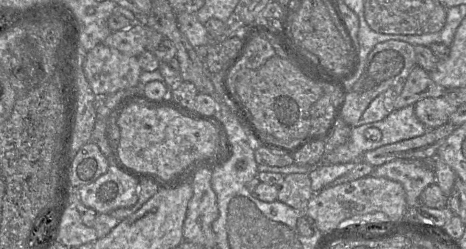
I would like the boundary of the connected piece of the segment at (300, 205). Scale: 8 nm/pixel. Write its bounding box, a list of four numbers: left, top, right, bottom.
[277,173,313,215]

